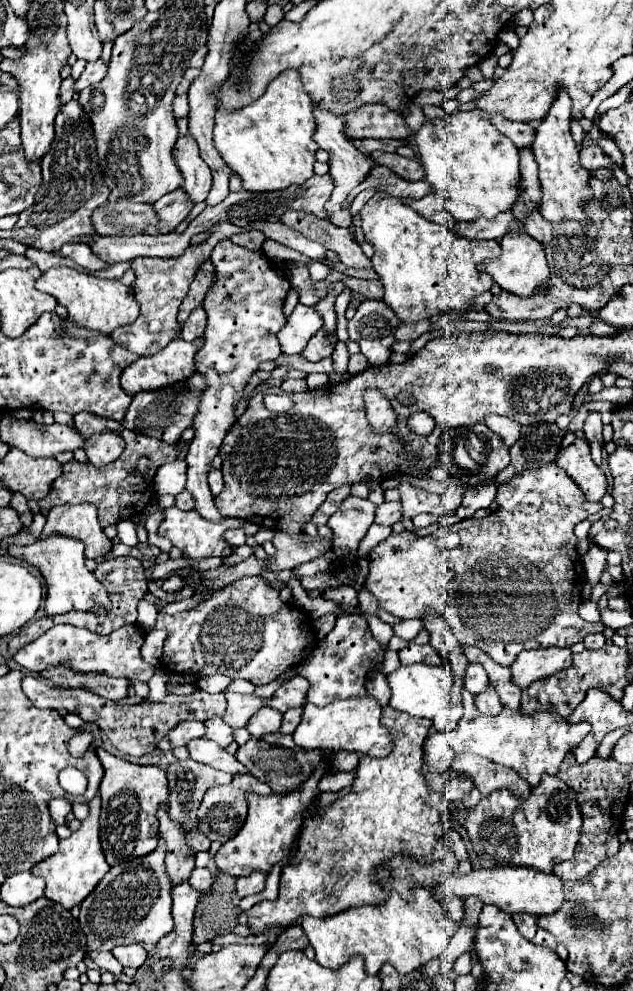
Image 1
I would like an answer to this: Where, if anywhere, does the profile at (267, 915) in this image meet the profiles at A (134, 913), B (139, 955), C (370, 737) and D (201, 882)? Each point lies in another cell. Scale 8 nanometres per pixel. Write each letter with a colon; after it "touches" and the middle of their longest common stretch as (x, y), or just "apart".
A: apart
B: apart
C: touches (390, 735)
D: apart

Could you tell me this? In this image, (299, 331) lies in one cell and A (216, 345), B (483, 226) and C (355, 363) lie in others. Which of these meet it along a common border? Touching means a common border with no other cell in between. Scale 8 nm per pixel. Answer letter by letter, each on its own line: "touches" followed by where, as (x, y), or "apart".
A: touches (278, 338)
B: apart
C: apart

